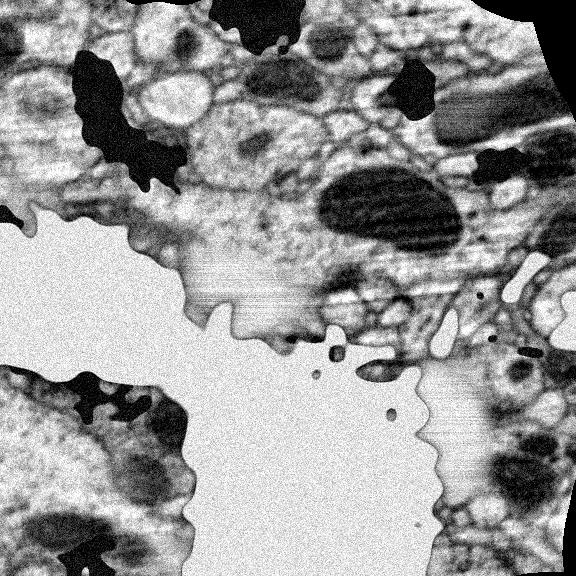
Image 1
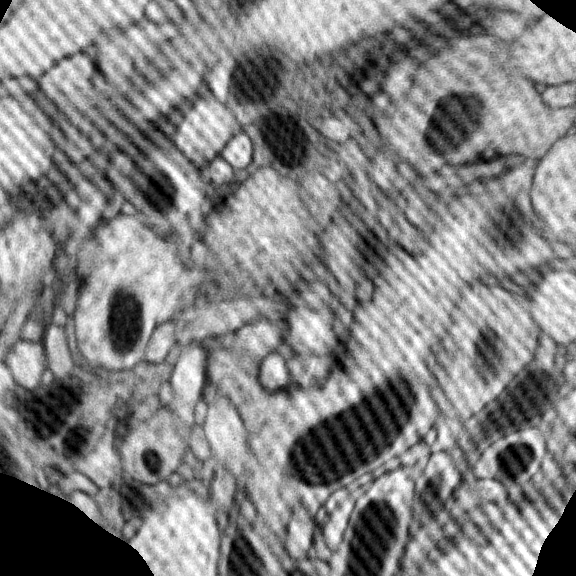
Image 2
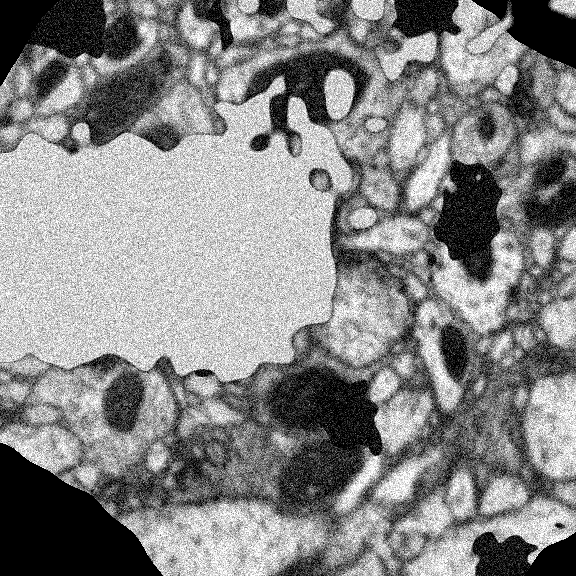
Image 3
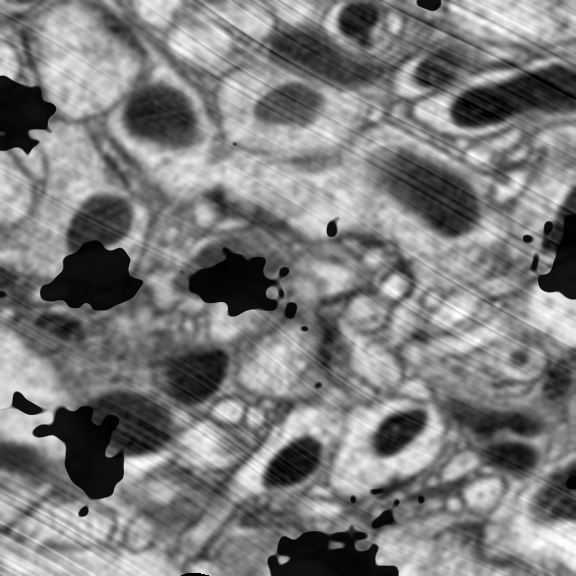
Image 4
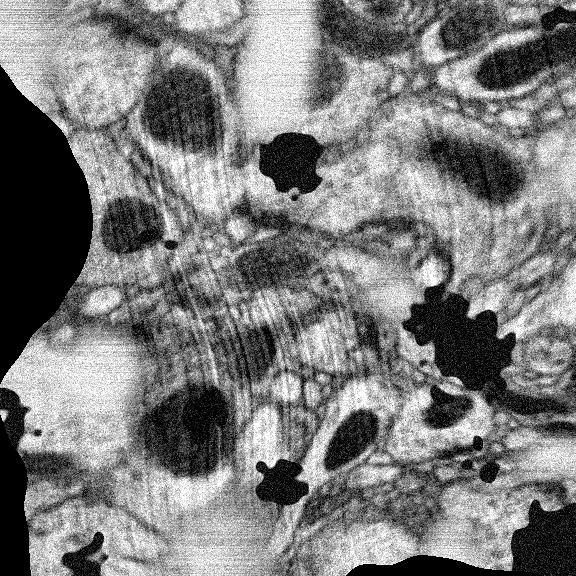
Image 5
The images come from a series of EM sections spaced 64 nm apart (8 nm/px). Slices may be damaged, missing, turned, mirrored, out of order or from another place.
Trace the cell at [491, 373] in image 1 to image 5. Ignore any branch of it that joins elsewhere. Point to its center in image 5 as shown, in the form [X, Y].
[545, 357]

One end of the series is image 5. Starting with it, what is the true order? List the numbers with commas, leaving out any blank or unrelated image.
5, 4, 3, 2, 1

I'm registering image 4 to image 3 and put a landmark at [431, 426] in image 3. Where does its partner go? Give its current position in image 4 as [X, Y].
[220, 478]

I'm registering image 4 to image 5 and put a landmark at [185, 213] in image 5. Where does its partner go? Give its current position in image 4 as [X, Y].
[156, 202]

